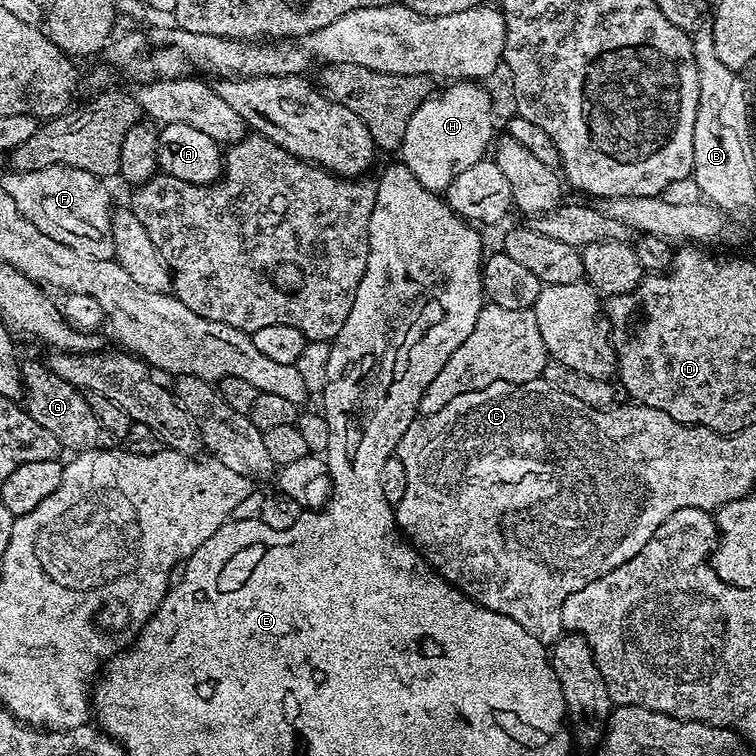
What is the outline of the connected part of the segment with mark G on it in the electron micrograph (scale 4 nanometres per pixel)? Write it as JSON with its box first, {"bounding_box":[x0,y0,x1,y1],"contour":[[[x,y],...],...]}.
{"bounding_box":[20,360,114,453],"contour":[[[24,360],[20,369],[20,377],[24,379],[23,403],[28,413],[42,426],[42,430],[50,430],[54,438],[58,438],[61,449],[69,453],[85,452],[86,450],[98,450],[99,448],[111,448],[114,439],[110,430],[98,420],[91,408],[89,397],[81,389],[74,387],[70,382],[58,378],[47,363],[36,360]]]}

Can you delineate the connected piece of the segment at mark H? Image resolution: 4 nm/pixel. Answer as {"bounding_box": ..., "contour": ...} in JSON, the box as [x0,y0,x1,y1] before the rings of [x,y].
{"bounding_box":[398,82,493,194],"contour":[[[452,82],[445,92],[437,91],[422,101],[418,110],[410,114],[404,140],[398,149],[399,159],[426,186],[437,194],[447,193],[450,182],[474,166],[474,162],[485,159],[493,143],[492,100],[488,92],[476,82]]]}

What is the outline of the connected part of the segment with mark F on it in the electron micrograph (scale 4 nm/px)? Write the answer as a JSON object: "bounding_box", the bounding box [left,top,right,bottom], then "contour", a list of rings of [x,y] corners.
{"bounding_box":[2,164,114,260],"contour":[[[55,164],[45,168],[35,168],[29,172],[5,171],[2,186],[6,194],[18,206],[18,210],[31,224],[38,226],[42,234],[78,250],[83,256],[93,256],[99,260],[114,257],[114,234],[112,233],[112,213],[114,203],[101,177],[86,170],[70,168],[66,164]]]}

